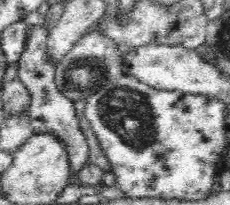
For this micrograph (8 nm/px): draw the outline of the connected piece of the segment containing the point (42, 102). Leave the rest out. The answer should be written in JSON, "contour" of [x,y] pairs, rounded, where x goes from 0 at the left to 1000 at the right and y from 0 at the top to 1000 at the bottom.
{"contour":[[[170,122],[126,127],[109,239],[78,288],[78,371],[130,454],[130,571],[143,629],[161,649],[200,649],[252,668],[296,756],[300,893],[326,902],[326,912],[361,912],[361,888],[343,878],[343,834],[370,824],[370,805],[387,795],[387,693],[352,639],[322,498],[278,473],[235,390],[243,322],[200,268],[204,180],[209,161],[187,132],[170,132]]]}

